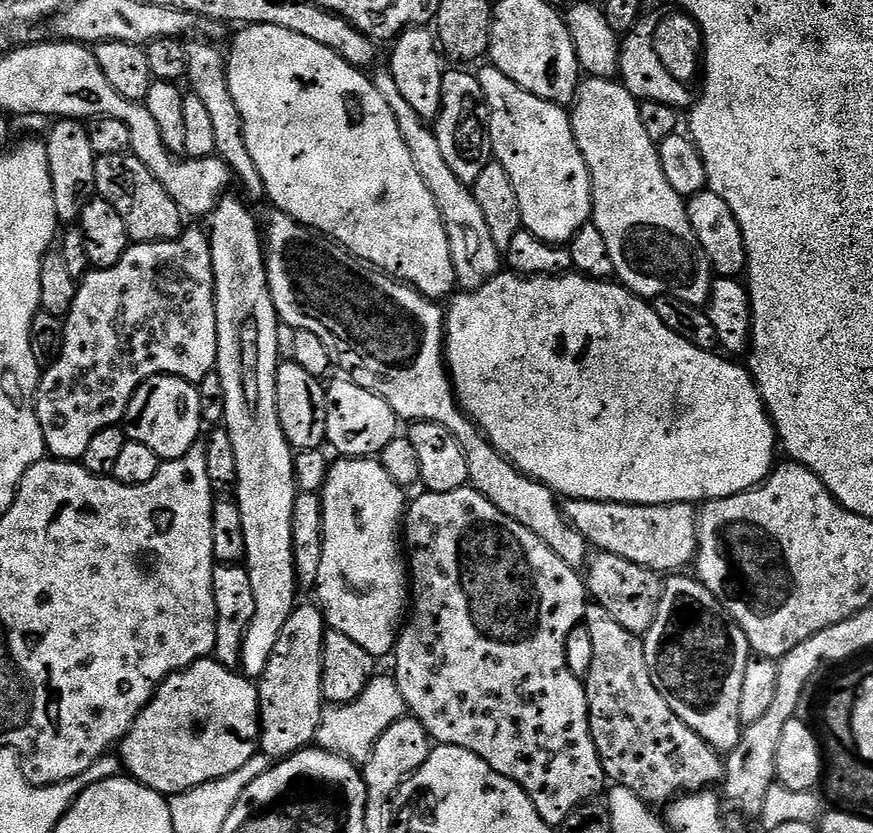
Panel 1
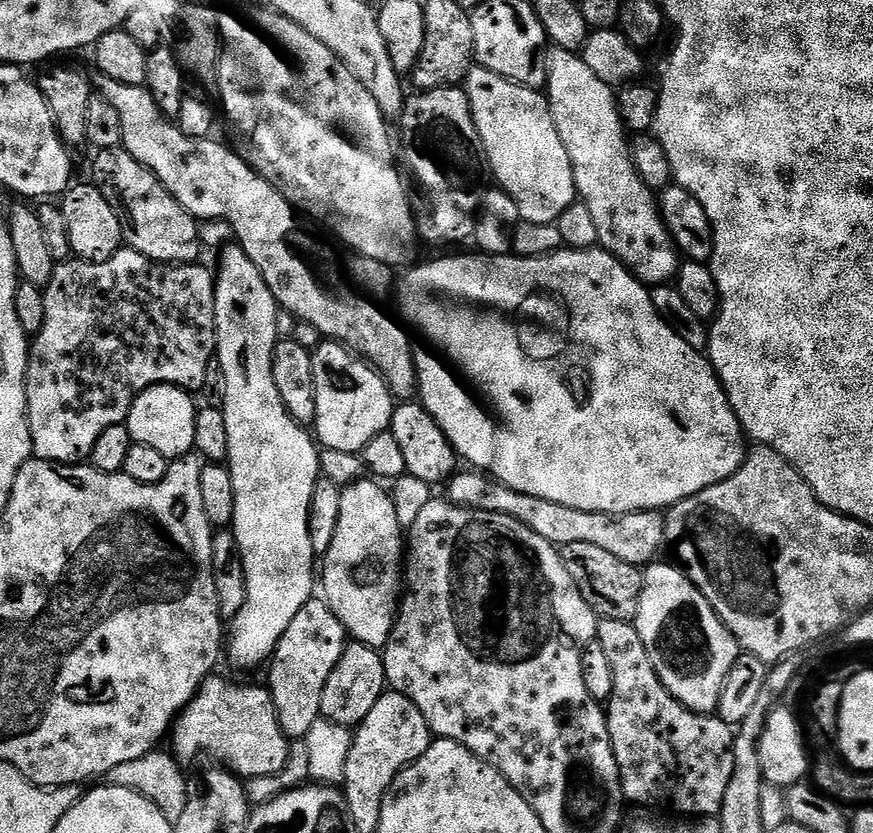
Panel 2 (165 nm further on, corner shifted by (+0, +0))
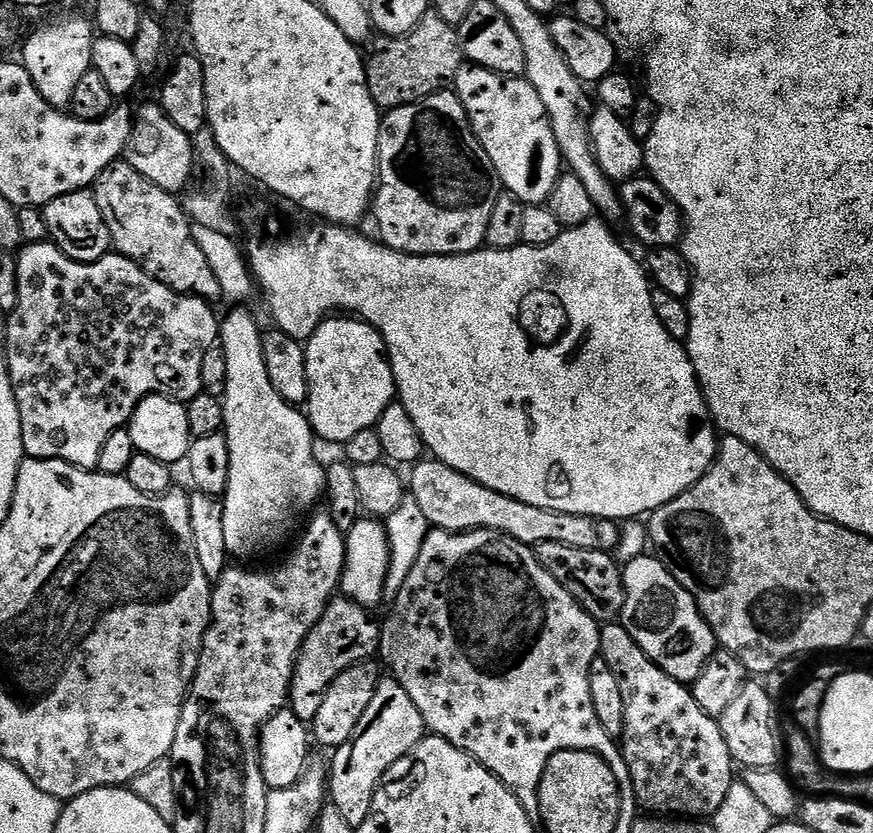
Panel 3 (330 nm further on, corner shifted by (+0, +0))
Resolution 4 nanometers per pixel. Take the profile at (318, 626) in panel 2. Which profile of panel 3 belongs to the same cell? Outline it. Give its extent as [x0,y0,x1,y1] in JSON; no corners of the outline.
[288,594,382,722]

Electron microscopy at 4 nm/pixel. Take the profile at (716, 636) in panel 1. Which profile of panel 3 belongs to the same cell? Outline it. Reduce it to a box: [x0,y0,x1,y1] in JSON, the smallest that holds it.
[622,554,716,685]

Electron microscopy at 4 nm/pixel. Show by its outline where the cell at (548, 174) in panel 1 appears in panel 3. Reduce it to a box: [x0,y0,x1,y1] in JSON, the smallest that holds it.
[454,66,562,206]

